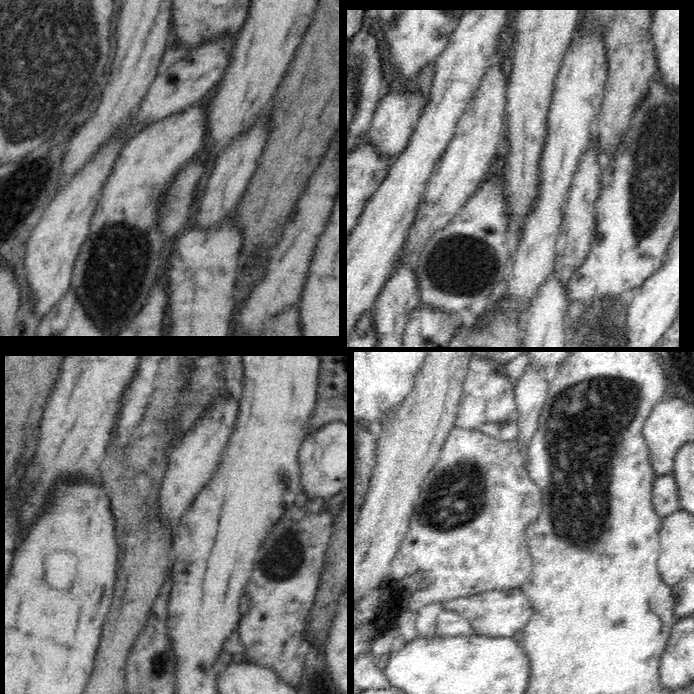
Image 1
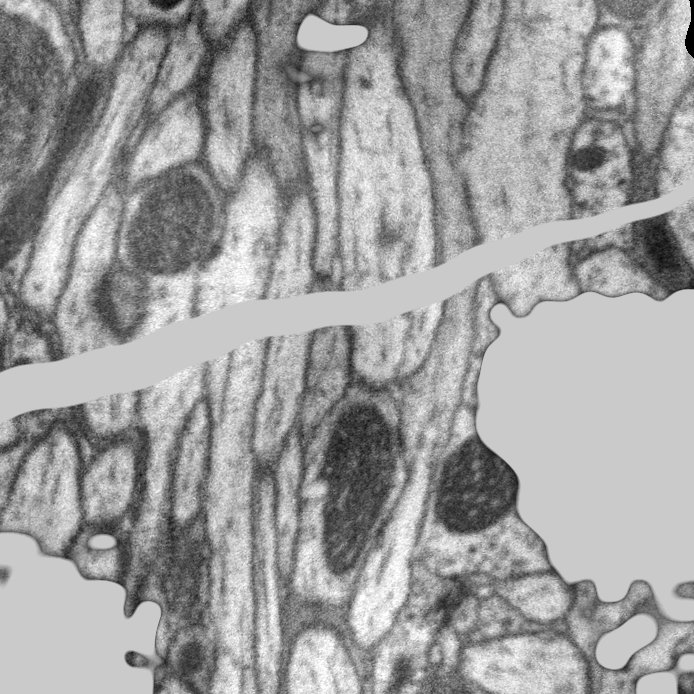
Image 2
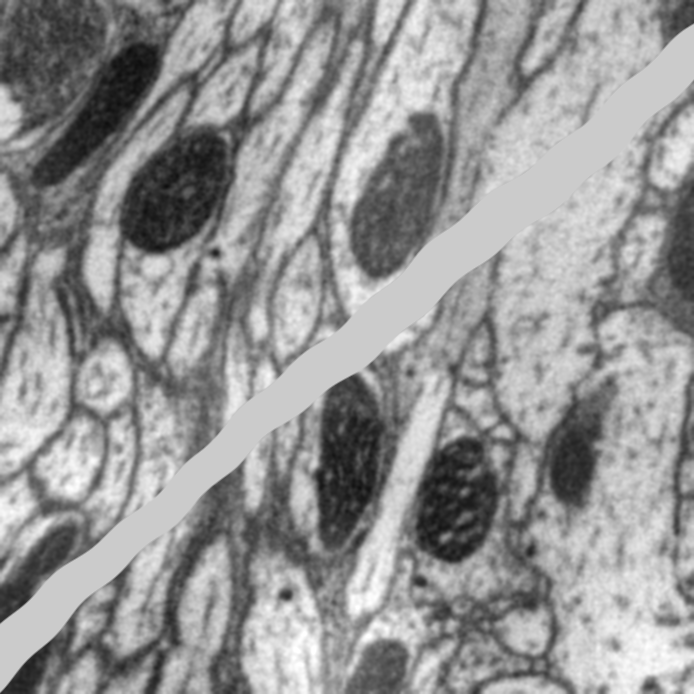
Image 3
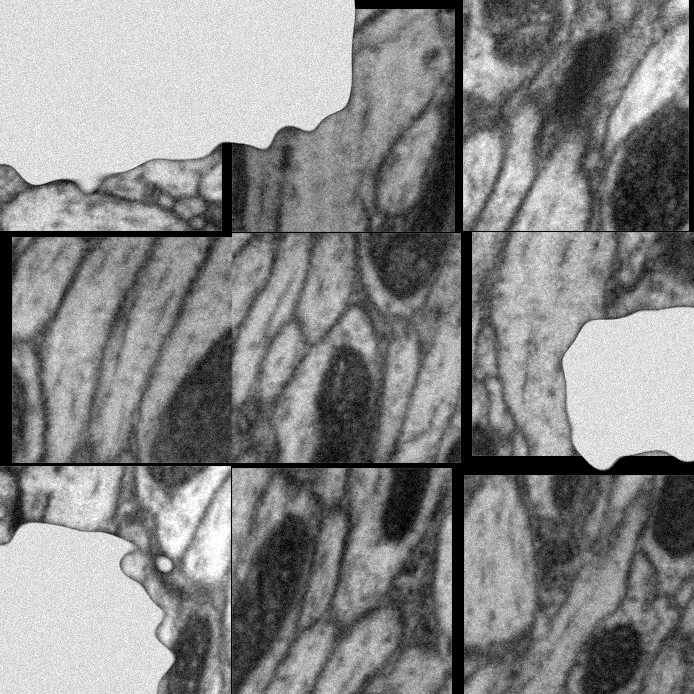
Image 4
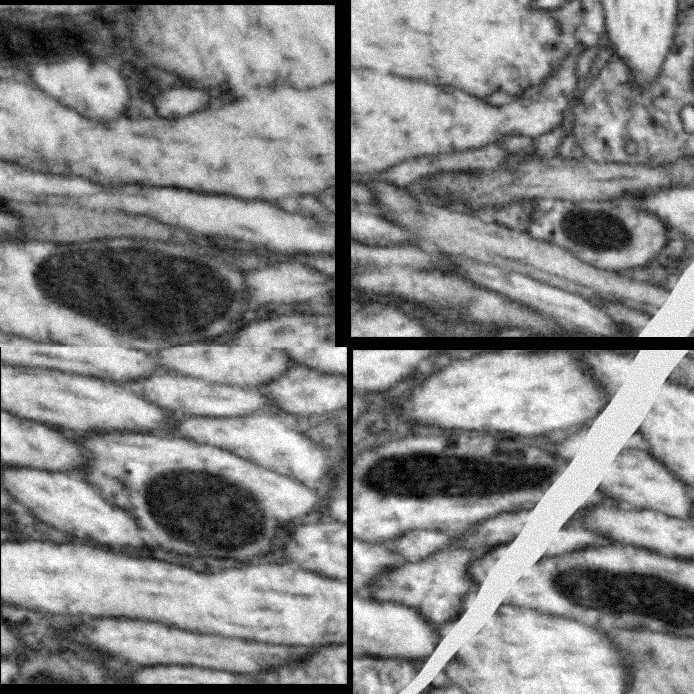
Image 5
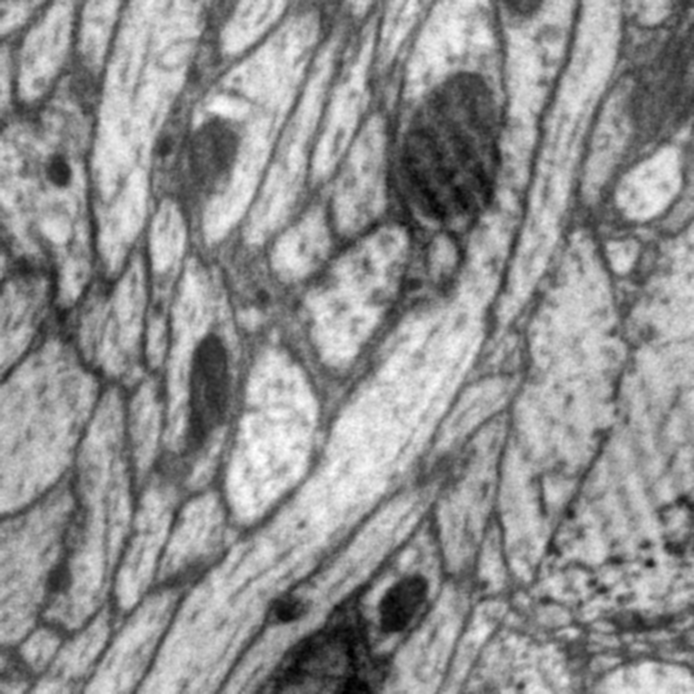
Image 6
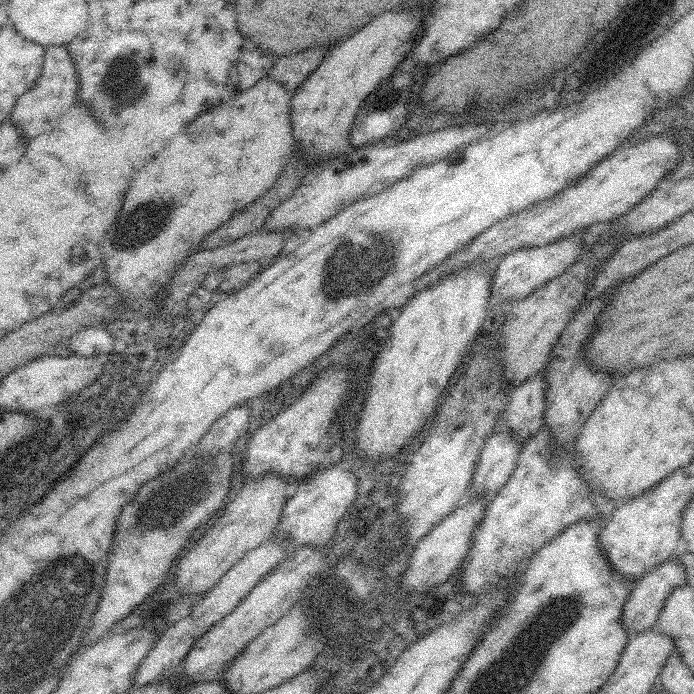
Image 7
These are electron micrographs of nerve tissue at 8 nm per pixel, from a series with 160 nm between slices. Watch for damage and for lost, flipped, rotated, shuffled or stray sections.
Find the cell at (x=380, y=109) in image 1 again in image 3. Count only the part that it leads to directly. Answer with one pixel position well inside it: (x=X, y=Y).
(x=104, y=382)

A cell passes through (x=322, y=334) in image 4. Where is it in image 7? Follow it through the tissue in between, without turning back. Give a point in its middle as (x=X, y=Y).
(x=252, y=516)

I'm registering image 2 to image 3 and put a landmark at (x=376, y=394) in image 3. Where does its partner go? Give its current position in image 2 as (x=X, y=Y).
(x=390, y=391)

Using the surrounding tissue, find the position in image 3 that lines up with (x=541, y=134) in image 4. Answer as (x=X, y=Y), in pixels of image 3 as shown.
(x=70, y=147)

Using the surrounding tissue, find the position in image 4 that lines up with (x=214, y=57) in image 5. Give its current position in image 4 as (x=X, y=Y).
(x=657, y=293)

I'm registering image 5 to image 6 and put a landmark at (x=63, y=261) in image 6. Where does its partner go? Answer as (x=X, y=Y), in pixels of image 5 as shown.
(x=339, y=656)

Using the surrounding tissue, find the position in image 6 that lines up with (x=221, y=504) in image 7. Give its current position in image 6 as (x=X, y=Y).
(x=409, y=143)

